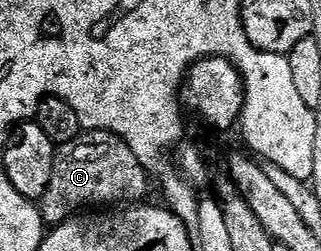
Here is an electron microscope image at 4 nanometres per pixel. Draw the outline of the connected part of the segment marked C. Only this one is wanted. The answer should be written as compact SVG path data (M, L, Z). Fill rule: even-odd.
M86 131L54 151L51 182L39 201L41 217L45 219L46 225L56 226L94 206L132 206L146 199L145 191L149 188L149 180L151 181L150 173L146 172L139 158L135 158L135 154L131 154L131 150L115 134Z

